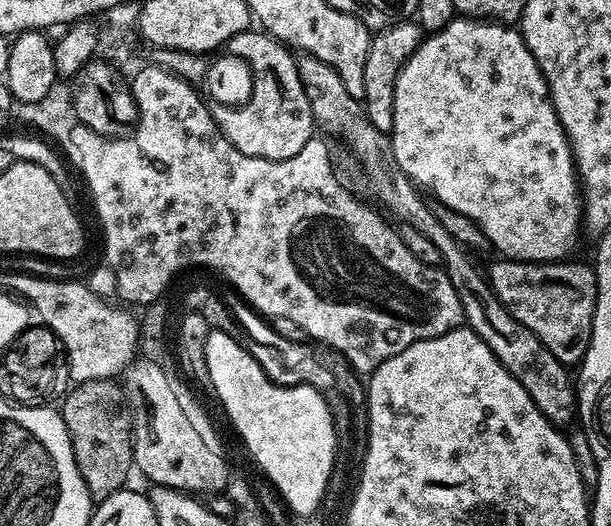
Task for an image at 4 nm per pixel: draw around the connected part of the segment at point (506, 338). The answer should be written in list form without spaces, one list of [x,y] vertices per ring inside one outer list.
[[[305,53],[299,54],[297,60],[300,79],[306,86],[317,126],[321,130],[323,127],[324,130],[339,135],[350,146],[351,153],[358,158],[363,173],[370,178],[370,183],[378,194],[377,202],[384,203],[387,207],[385,210],[395,220],[403,219],[401,222],[405,226],[420,229],[420,233],[424,233],[424,237],[428,237],[428,241],[436,245],[436,249],[442,255],[441,266],[454,288],[458,290],[462,313],[470,330],[481,337],[488,345],[488,349],[492,349],[500,365],[504,365],[504,369],[512,373],[512,377],[516,377],[520,385],[524,385],[524,389],[530,394],[534,404],[542,410],[544,417],[548,417],[548,421],[555,427],[566,429],[570,422],[575,422],[578,409],[576,383],[571,372],[570,375],[566,372],[569,371],[567,364],[552,357],[552,353],[540,341],[540,337],[536,337],[532,329],[528,329],[523,323],[516,321],[512,313],[508,313],[506,306],[490,288],[487,276],[483,272],[481,275],[477,265],[470,260],[471,252],[444,229],[444,225],[436,217],[434,207],[422,200],[423,192],[415,187],[413,181],[400,169],[390,144],[389,134],[376,129],[376,125],[368,121],[365,106],[354,99],[352,93],[348,93],[348,89],[344,89],[336,69],[320,61],[320,57],[312,57]]]

